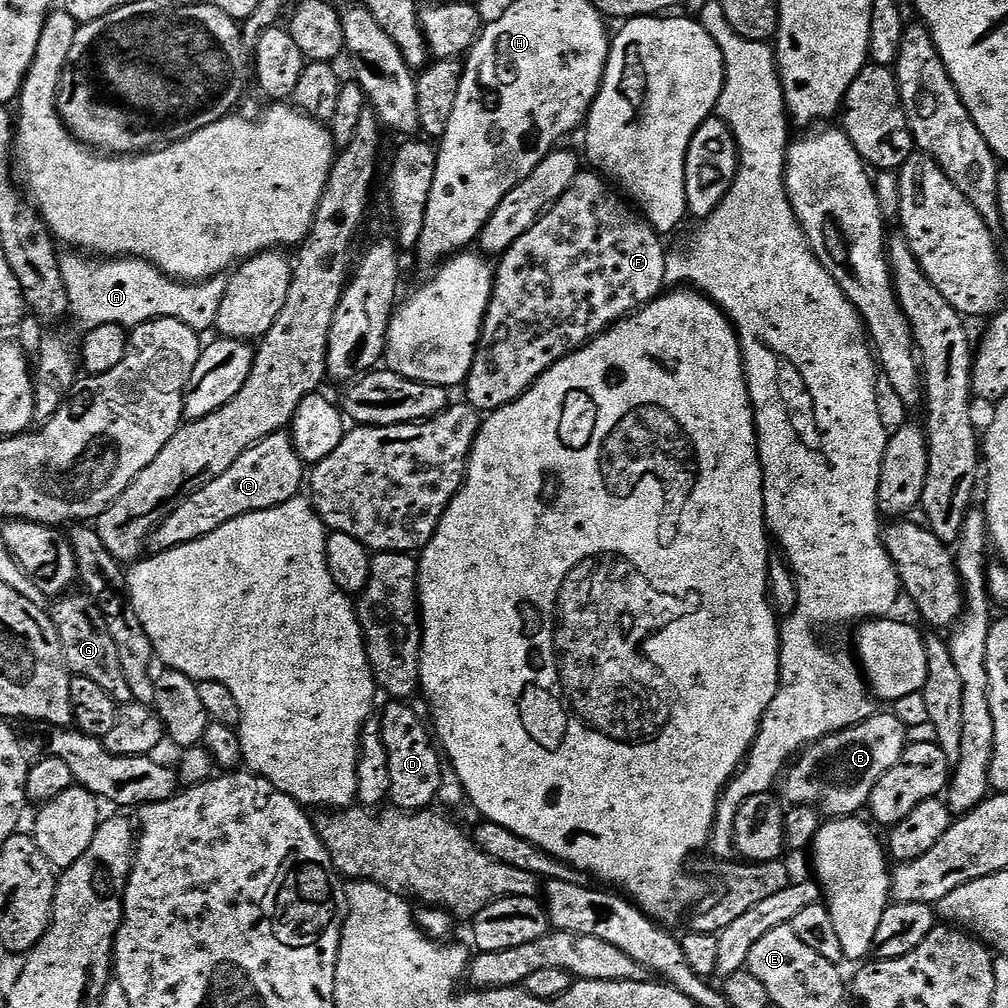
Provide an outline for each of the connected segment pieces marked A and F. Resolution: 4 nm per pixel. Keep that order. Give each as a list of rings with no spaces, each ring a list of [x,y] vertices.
[[[72,250],[63,251],[59,257],[69,313],[86,330],[112,324],[131,330],[148,321],[174,318],[196,333],[204,334],[216,325],[218,309],[228,284],[223,275],[185,284],[168,277],[148,260],[136,257],[93,258]]]
[[[581,170],[570,182],[570,190],[495,265],[492,297],[484,315],[480,344],[462,385],[462,391],[468,395],[467,404],[487,414],[514,402],[550,366],[661,295],[666,288],[668,252],[660,240],[661,233],[655,232],[605,177],[592,170]]]

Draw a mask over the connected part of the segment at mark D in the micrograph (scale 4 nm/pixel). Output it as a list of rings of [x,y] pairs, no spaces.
[[[392,700],[388,704],[379,721],[382,742],[386,742],[386,759],[390,762],[390,800],[404,812],[423,812],[435,805],[432,803],[444,784],[442,752],[429,725],[423,724],[409,703]]]

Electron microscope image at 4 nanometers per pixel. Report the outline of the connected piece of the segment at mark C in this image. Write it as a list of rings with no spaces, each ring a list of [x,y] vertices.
[[[287,431],[270,434],[262,442],[246,450],[246,454],[242,454],[242,458],[238,458],[238,462],[234,462],[234,466],[230,466],[226,474],[214,478],[214,482],[202,486],[194,494],[190,494],[190,498],[183,500],[152,533],[151,551],[165,552],[186,546],[198,538],[206,538],[206,534],[214,534],[218,526],[226,526],[226,522],[234,522],[234,518],[282,506],[282,502],[297,499],[305,484],[306,465],[300,459],[298,450],[294,450],[291,435]]]

